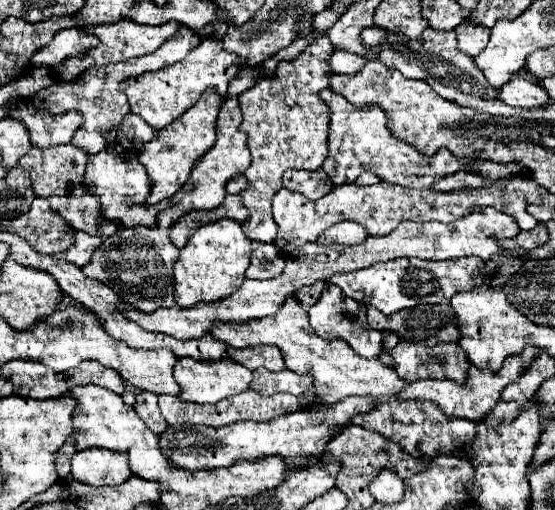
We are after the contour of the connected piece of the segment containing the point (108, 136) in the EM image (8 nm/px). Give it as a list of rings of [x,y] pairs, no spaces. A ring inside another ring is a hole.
[[[184,27],[184,31],[180,31],[180,35],[176,35],[176,39],[168,39],[168,43],[164,43],[164,47],[160,47],[160,51],[154,51],[148,57],[120,61],[120,63],[112,63],[108,67],[90,67],[80,75],[80,83],[76,83],[76,81],[74,83],[66,83],[66,81],[52,83],[50,87],[36,93],[30,99],[30,103],[34,107],[50,111],[50,113],[82,111],[84,125],[76,131],[76,135],[72,139],[72,145],[76,145],[76,147],[80,147],[88,153],[98,153],[98,151],[102,151],[102,149],[106,149],[108,145],[114,143],[116,131],[118,131],[124,115],[130,113],[128,99],[120,91],[122,79],[128,79],[128,77],[134,77],[134,75],[140,75],[140,73],[146,73],[146,71],[158,71],[160,67],[178,63],[180,59],[184,59],[184,55],[188,55],[188,51],[192,51],[200,43],[202,43],[202,39],[196,39],[196,33],[190,31],[188,27]]]

